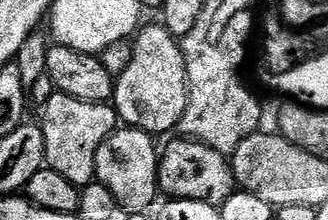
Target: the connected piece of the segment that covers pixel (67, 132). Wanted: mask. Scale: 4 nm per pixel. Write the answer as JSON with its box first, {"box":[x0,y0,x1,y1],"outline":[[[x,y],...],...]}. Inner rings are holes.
{"box":[38,91,118,188],"outline":[[[53,91],[52,97],[42,105],[44,117],[38,120],[44,135],[44,163],[52,168],[66,182],[75,188],[85,188],[96,180],[96,159],[98,146],[118,127],[116,109],[111,103],[95,104],[70,98],[66,94]]]}

